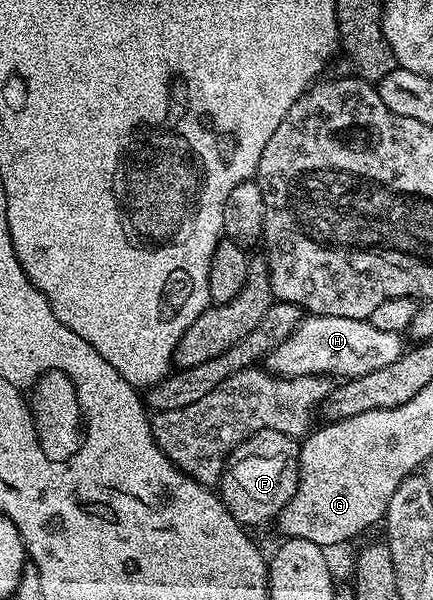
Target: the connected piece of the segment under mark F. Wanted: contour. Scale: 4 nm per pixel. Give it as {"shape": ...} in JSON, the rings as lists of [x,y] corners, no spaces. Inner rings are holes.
{"shape":[[[263,429],[245,439],[227,456],[217,492],[240,525],[252,527],[267,525],[270,521],[272,524],[279,512],[291,502],[299,489],[299,446],[296,438],[281,431]]]}

